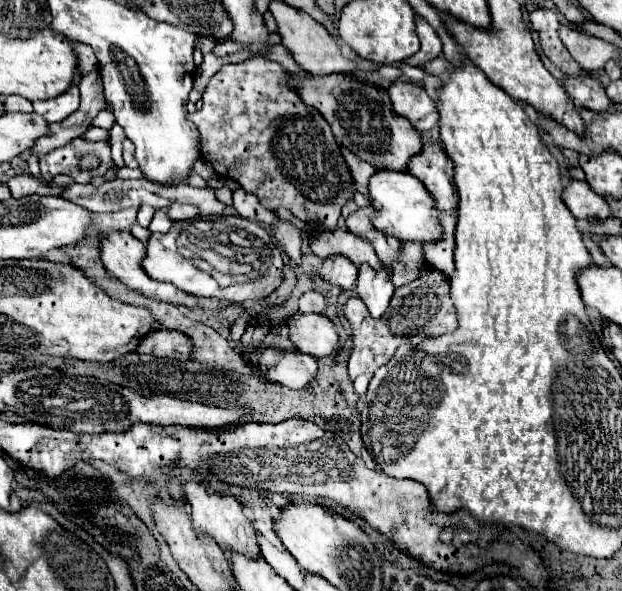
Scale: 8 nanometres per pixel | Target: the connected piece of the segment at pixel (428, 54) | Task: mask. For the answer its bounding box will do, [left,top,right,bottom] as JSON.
[404,16,442,66]

